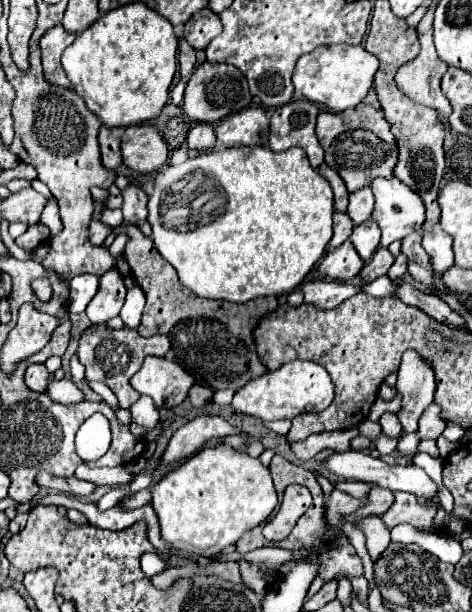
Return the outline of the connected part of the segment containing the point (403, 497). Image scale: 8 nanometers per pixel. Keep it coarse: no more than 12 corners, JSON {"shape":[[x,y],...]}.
{"shape":[[394,492],[382,514],[388,528],[408,522],[428,528],[436,506],[422,506],[414,494]]}

